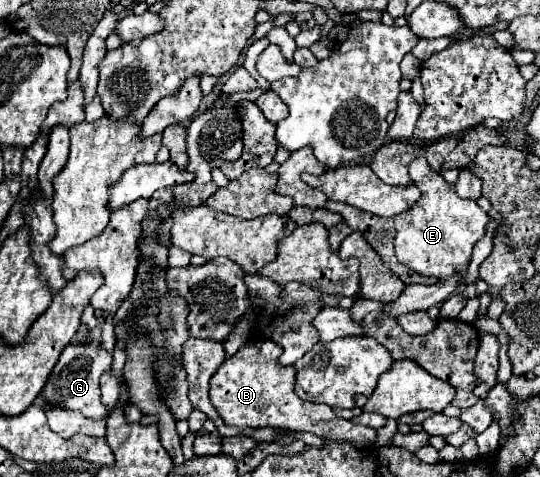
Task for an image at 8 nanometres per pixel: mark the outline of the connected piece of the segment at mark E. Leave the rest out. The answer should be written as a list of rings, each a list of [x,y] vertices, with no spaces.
[[[416,158],[410,164],[410,176],[420,188],[422,196],[412,210],[394,218],[398,230],[394,238],[396,258],[422,276],[434,276],[438,280],[458,276],[464,282],[472,248],[486,236],[486,226],[490,222],[488,214],[474,200],[460,198],[454,190],[454,184],[448,184],[438,172],[434,172],[426,158]]]

